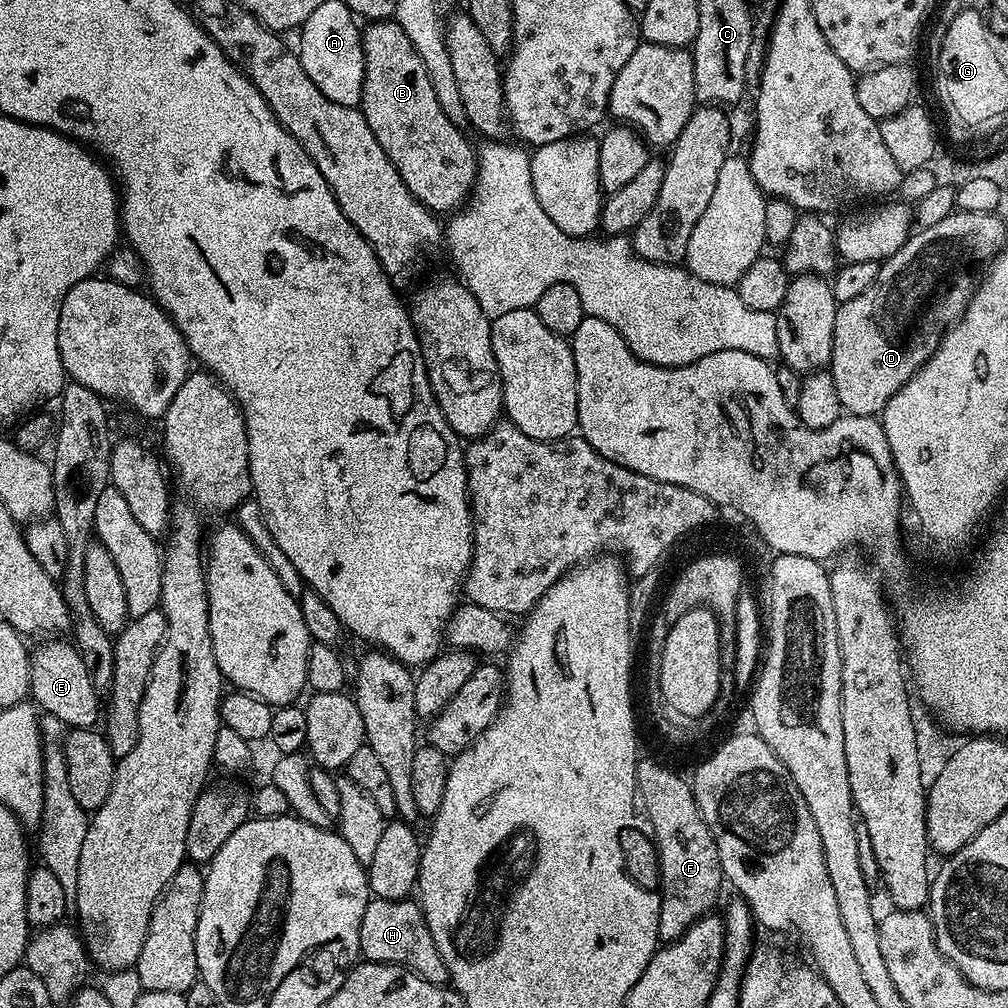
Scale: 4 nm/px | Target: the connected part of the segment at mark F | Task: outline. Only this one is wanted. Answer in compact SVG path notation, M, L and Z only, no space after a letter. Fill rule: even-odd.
M656 760L636 761L636 795L642 805L642 811L647 816L652 827L652 836L656 841L656 850L660 853L660 917L658 918L658 934L661 941L671 942L677 940L695 920L709 915L720 896L720 884L725 883L724 871L718 858L718 846L702 818L692 797L692 786L687 779L684 780L672 768L659 764Z

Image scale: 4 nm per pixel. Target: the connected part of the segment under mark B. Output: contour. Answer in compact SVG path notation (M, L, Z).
M395 19L374 20L362 28L364 85L358 105L364 113L378 146L386 150L402 182L433 213L445 214L467 201L476 183L476 150L463 136L461 125L450 122L434 98L430 74L418 58L418 50L406 38L406 30Z

